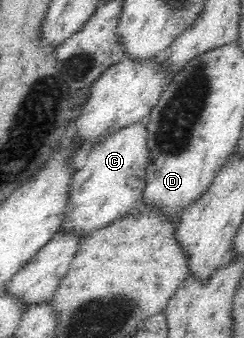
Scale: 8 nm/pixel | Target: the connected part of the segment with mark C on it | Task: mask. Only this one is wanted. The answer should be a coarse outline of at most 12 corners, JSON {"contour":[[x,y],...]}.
{"contour":[[148,129],[107,132],[82,156],[60,229],[90,231],[142,198]]}

